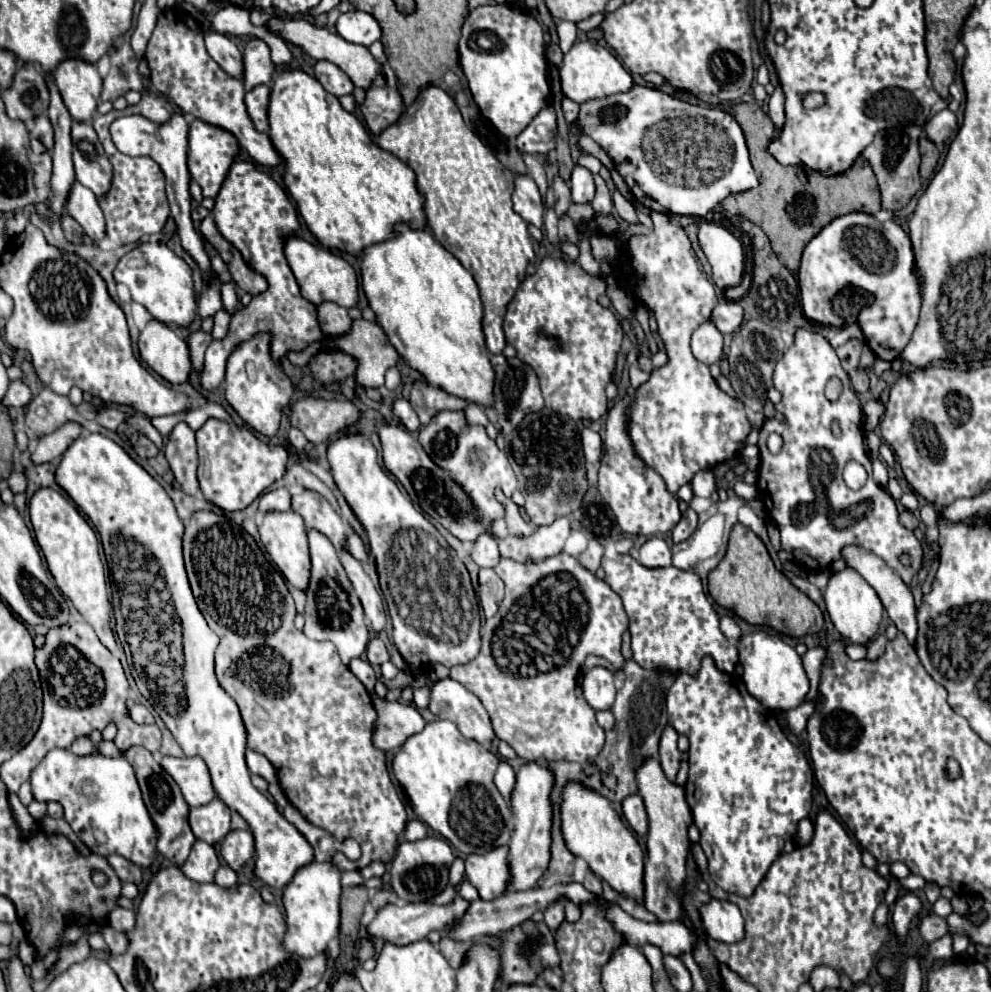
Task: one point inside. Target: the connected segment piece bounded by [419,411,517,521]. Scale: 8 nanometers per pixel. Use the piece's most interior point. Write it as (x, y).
(474, 460)

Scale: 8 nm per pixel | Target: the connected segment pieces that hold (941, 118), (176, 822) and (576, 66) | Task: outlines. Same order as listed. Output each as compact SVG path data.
M943 109L937 115L933 115L927 125L925 125L925 133L933 143L945 143L949 141L949 137L957 131L957 117L953 111Z
M131 747L127 753L123 753L123 757L131 763L131 767L135 769L135 775L137 775L137 781L141 785L141 791L143 791L143 799L145 799L145 805L159 829L159 841L157 841L157 849L159 853L163 853L169 861L173 861L175 865L183 865L189 857L189 851L193 847L193 843L197 841L189 823L187 823L187 817L189 817L189 805L185 803L177 783L165 775L165 771L161 769L161 765L153 759L153 755L143 749L143 747Z
M577 41L569 53L565 53L563 63L559 67L563 95L575 103L585 103L593 99L603 99L615 93L629 91L633 87L631 73L601 45L593 41Z

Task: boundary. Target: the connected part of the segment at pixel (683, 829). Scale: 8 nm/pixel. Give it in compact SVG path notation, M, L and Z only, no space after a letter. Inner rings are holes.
M649 757L635 771L635 781L639 787L639 795L645 801L649 815L649 831L647 831L647 861L643 875L643 905L647 911L655 913L659 921L677 921L683 917L681 897L685 891L685 859L689 855L689 837L687 825L693 823L691 809L685 801L685 789L667 781L659 759Z

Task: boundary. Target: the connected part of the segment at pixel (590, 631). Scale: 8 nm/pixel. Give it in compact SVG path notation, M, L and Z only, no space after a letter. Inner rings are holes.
M565 551L531 565L503 557L495 567L495 573L499 573L505 583L503 605L499 607L499 613L481 627L481 653L463 667L451 667L449 677L481 699L497 739L509 743L521 759L533 761L545 757L551 761L591 761L603 747L605 731L595 719L583 719L583 707L567 707L567 699L573 697L575 677L589 653L605 657L615 669L625 665L621 635L629 627L629 617L621 605L621 597Z

